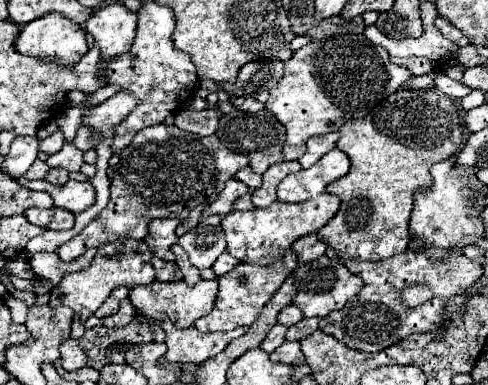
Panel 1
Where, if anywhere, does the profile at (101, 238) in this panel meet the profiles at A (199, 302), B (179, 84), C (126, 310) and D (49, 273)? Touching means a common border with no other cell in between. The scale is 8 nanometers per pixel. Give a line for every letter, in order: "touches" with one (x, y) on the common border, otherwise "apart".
A: apart
B: touches (135, 135)
C: apart
D: touches (76, 257)

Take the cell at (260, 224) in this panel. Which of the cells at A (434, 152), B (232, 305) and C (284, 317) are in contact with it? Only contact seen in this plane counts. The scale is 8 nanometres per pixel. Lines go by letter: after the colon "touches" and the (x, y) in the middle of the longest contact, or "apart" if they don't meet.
A: touches (337, 210)
B: touches (266, 265)
C: apart

